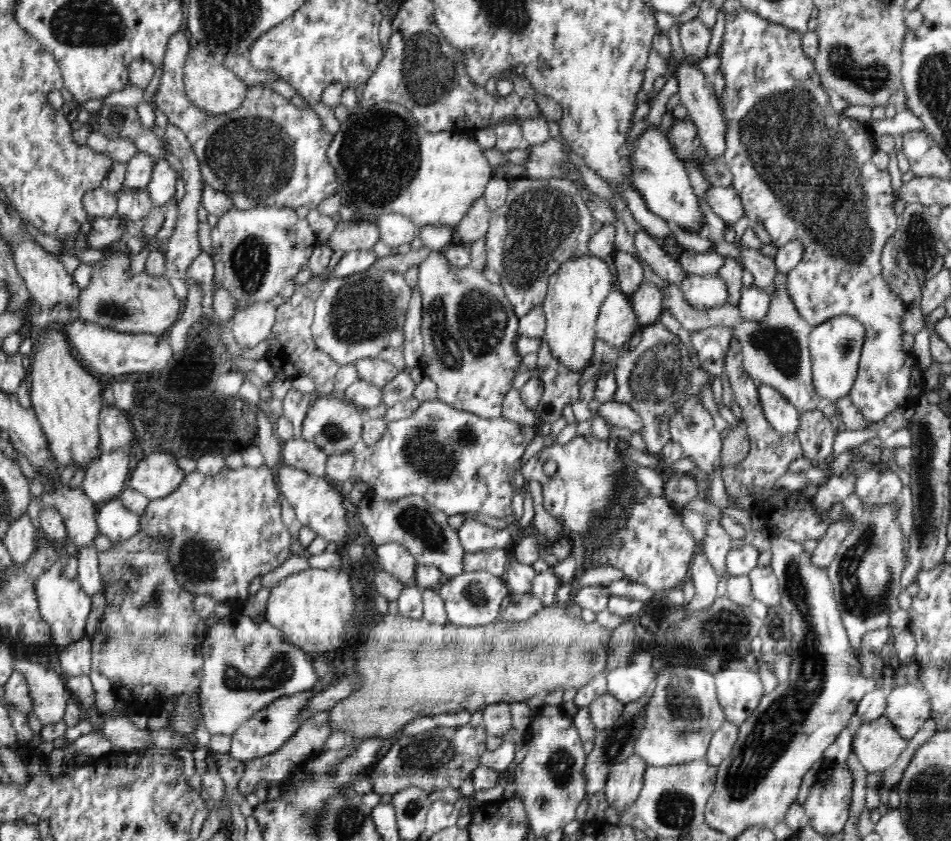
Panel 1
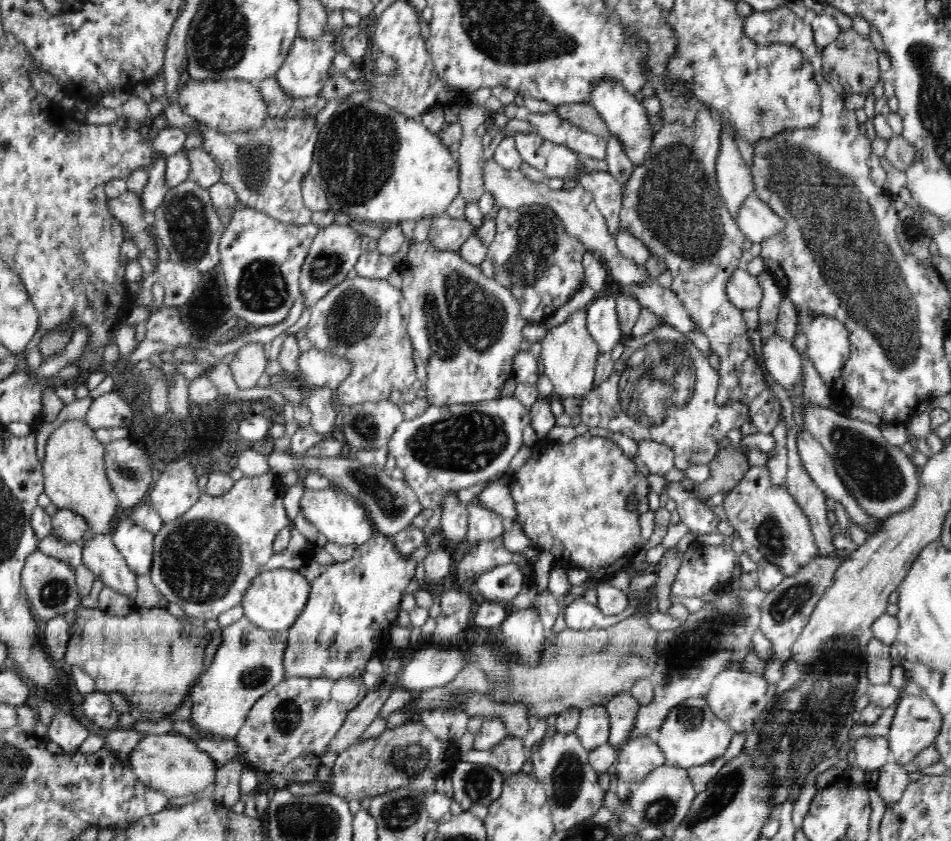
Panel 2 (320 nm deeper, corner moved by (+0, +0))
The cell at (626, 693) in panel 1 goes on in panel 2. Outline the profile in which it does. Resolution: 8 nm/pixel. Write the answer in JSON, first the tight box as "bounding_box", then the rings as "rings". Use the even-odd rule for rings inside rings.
{"bounding_box":[604,690,640,749],"rings":[[[630,690],[618,692],[614,698],[610,698],[604,707],[607,710],[610,730],[608,742],[616,749],[624,746],[634,728],[636,712],[640,704],[631,695]]]}

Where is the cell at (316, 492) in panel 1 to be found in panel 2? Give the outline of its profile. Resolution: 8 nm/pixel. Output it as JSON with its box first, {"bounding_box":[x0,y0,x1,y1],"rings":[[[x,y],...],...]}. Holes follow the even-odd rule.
{"bounding_box":[299,486,377,547],"rings":[[[335,486],[324,490],[304,488],[299,501],[306,519],[312,522],[330,542],[340,546],[358,547],[377,534],[366,509],[351,494]]]}

